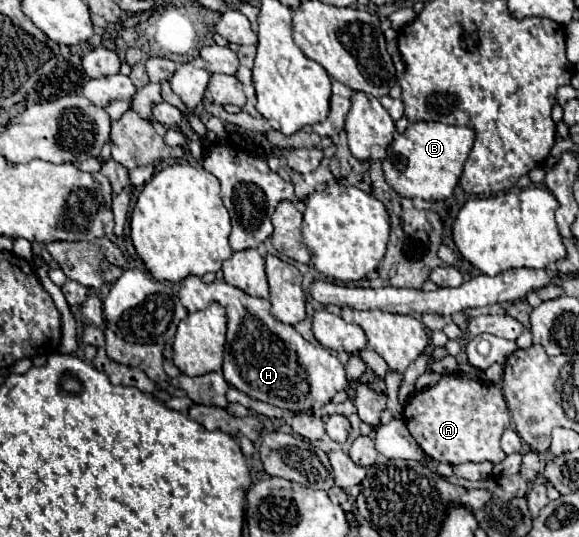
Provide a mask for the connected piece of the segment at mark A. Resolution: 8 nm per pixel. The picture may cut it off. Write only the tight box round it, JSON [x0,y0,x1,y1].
[403,374,511,464]

